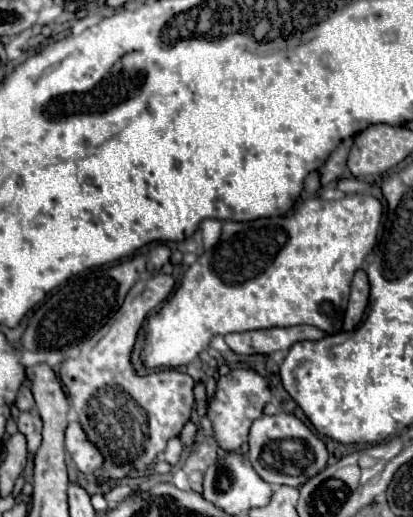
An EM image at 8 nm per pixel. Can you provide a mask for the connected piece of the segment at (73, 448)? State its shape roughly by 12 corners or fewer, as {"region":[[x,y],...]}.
{"region":[[77,421],[67,425],[65,447],[81,473],[93,473],[103,457]]}

